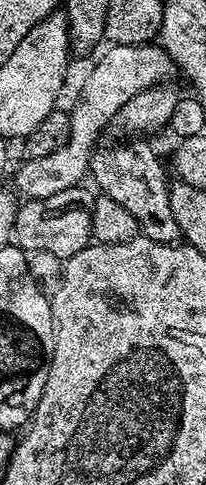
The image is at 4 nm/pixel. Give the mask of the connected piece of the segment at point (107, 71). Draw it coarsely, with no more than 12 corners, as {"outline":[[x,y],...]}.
{"outline":[[117,44],[89,74],[66,146],[17,167],[23,197],[81,185],[135,94],[169,81],[165,49]]}

